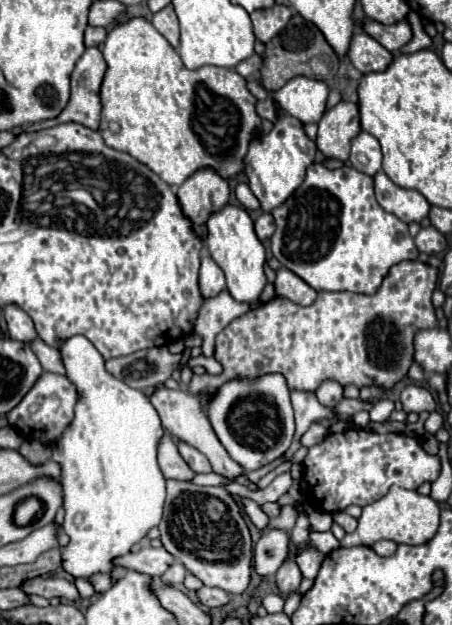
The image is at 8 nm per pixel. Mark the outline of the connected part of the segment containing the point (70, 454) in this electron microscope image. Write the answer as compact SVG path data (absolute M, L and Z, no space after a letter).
M82 335L68 337L60 343L60 355L66 369L66 377L74 383L78 391L78 405L72 423L66 433L52 445L52 459L62 465L62 491L66 517L62 523L68 535L68 545L60 549L62 567L74 579L90 579L96 573L110 573L114 559L130 551L130 547L146 537L146 533L156 527L162 519L162 507L166 497L166 479L156 461L156 447L164 435L160 417L150 403L150 399L128 387L124 381L110 375L104 367L104 357L98 349Z

